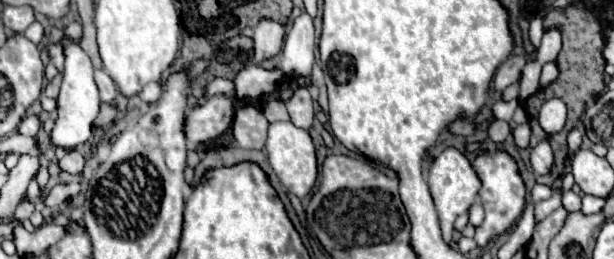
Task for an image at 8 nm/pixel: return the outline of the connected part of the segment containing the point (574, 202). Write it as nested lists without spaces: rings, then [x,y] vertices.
[[[572,190],[564,192],[562,202],[564,202],[564,208],[566,208],[568,212],[572,212],[572,210],[580,210],[580,206],[582,206],[581,197]]]

